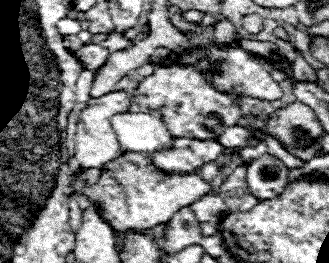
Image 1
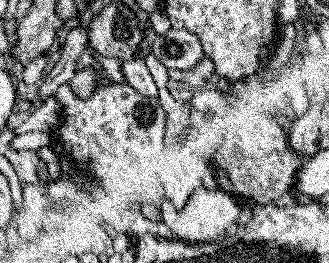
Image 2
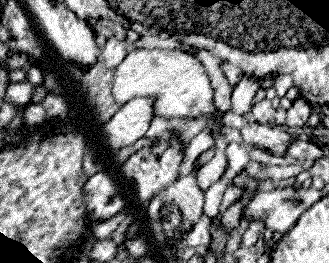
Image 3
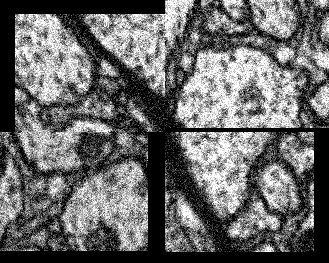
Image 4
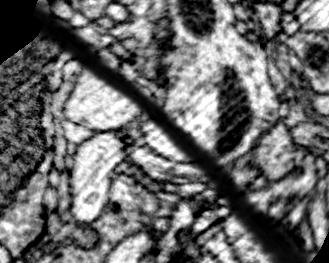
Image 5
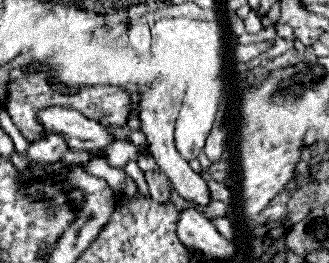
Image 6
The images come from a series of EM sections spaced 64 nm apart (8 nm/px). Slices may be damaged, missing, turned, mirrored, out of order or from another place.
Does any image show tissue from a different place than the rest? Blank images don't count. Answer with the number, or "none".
4

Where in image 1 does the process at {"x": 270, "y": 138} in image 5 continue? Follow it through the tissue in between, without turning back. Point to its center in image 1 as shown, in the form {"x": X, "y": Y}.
{"x": 295, "y": 125}

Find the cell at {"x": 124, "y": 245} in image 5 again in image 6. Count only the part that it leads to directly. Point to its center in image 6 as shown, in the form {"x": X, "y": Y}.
{"x": 83, "y": 133}

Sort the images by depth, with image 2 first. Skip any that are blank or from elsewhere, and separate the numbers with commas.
2, 1, 3, 6, 5

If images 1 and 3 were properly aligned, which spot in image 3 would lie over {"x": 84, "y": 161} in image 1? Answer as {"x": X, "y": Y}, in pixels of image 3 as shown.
{"x": 134, "y": 51}

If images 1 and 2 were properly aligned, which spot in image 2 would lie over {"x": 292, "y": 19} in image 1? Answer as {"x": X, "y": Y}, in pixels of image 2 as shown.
{"x": 16, "y": 67}

